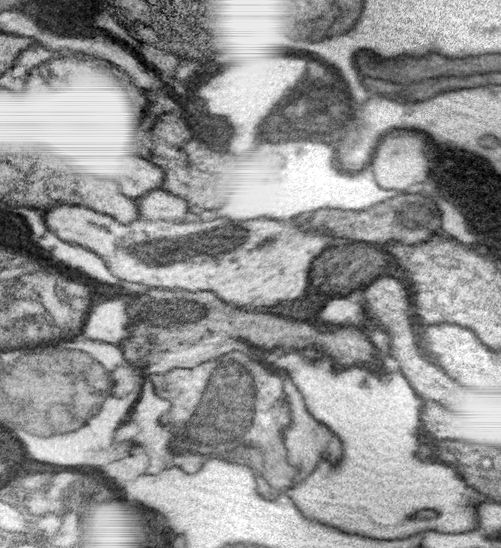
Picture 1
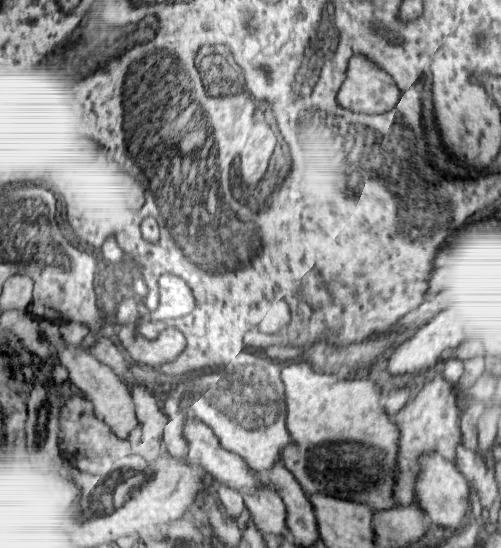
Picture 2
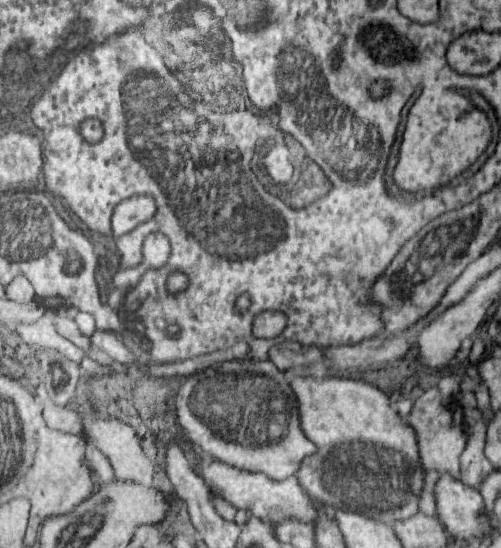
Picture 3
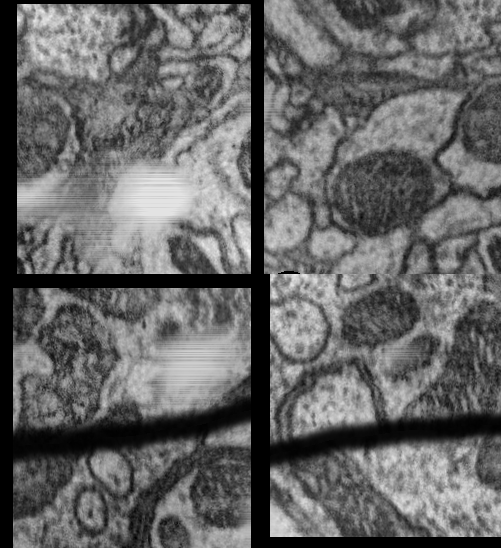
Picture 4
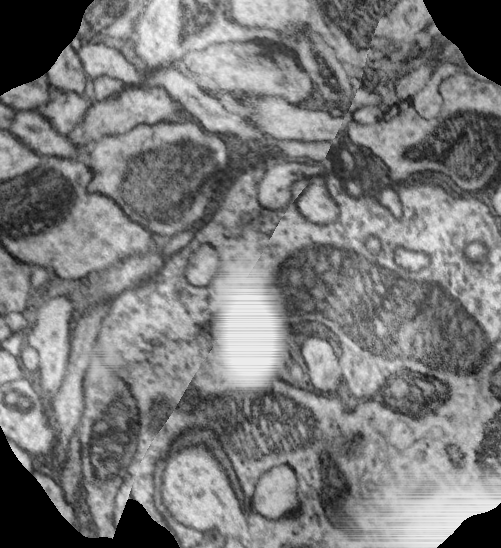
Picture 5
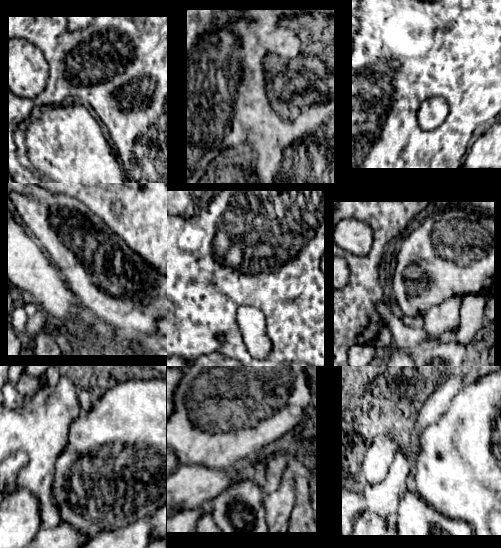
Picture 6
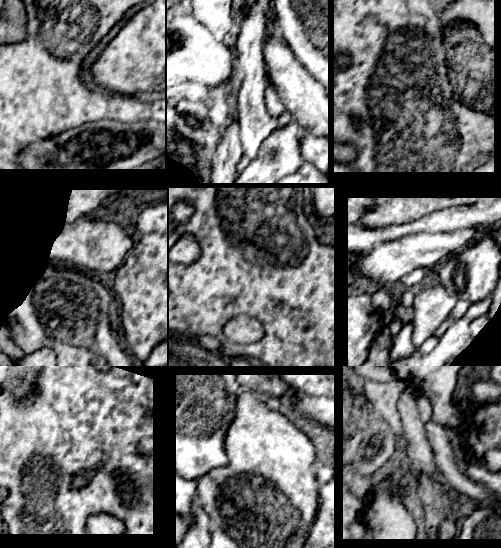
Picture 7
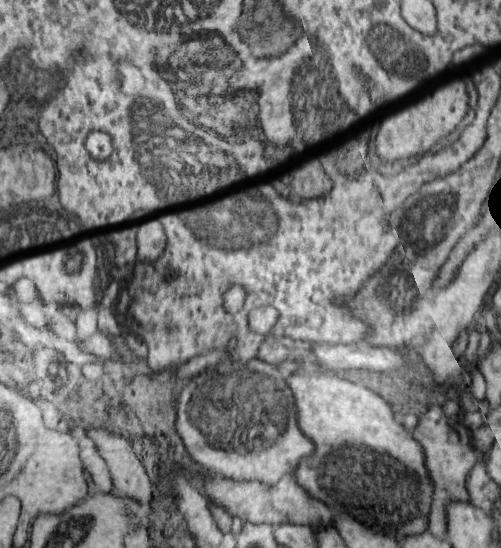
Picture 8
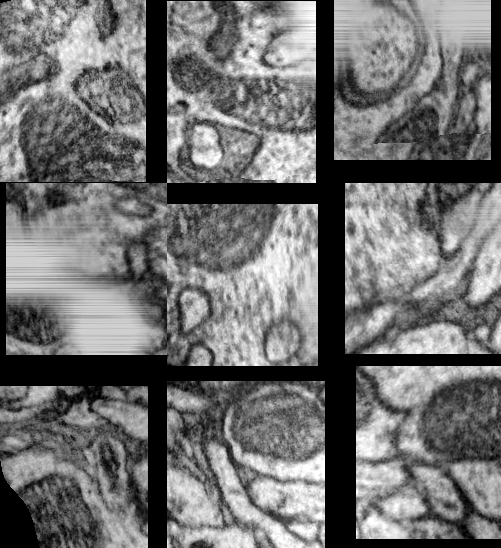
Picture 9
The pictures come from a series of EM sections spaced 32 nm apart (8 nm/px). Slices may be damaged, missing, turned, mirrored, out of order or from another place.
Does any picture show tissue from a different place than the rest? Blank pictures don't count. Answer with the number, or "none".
1

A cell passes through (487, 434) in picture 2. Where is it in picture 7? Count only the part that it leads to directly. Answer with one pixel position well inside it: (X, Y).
(403, 348)

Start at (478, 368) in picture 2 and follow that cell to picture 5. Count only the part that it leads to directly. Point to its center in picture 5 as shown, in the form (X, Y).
(0, 332)

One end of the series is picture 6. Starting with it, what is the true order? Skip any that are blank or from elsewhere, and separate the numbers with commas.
6, 4, 8, 3, 7, 9, 5, 2

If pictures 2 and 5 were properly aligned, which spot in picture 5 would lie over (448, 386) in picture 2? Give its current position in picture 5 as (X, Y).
(6, 306)

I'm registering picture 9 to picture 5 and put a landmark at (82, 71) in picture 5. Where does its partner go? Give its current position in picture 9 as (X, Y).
(365, 534)

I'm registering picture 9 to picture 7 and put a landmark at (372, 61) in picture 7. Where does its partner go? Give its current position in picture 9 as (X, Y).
(26, 166)

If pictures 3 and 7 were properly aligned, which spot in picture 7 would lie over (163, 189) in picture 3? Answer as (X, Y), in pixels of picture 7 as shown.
(376, 146)

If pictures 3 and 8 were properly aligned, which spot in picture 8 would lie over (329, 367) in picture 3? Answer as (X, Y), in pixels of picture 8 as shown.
(323, 364)

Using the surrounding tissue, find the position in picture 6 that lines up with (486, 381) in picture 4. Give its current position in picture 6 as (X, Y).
(220, 104)

